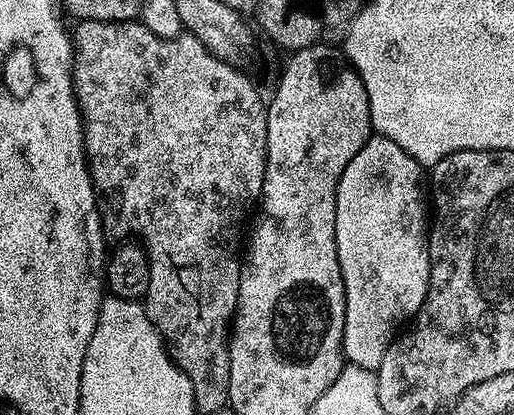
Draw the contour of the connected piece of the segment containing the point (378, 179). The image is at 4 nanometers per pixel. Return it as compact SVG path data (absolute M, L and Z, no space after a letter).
M372 136L352 157L350 164L346 164L340 182L336 185L336 247L346 292L344 357L351 365L373 372L382 364L386 348L392 343L405 319L420 311L430 284L430 214L424 211L426 186L420 183L420 173L420 163L416 162L414 156L398 148L394 140Z

